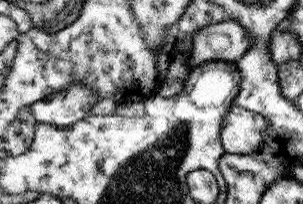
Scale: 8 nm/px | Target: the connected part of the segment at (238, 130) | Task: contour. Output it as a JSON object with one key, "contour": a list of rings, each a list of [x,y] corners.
{"contour":[[[234,106],[224,116],[222,142],[231,156],[253,153],[268,129],[268,120],[259,113]]]}

